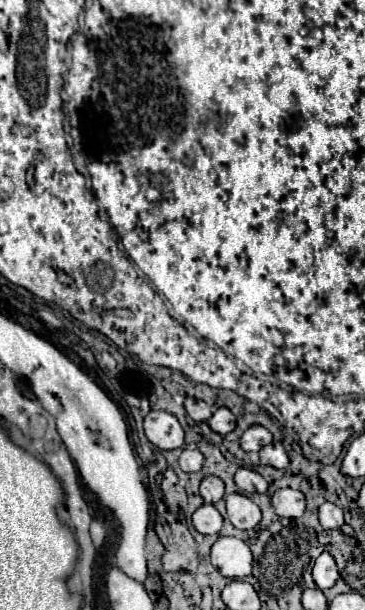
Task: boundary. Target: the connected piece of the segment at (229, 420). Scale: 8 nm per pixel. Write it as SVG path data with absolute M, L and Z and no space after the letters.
M218 407L218 409L214 411L214 415L210 417L208 425L210 425L212 431L216 431L216 433L220 433L220 435L228 435L228 433L232 433L232 431L236 429L236 417L232 415L230 409Z

